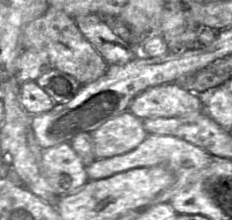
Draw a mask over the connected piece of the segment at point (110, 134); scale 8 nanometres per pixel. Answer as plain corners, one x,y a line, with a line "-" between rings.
127,110
91,132
96,159
122,155
135,149
148,135
142,121

